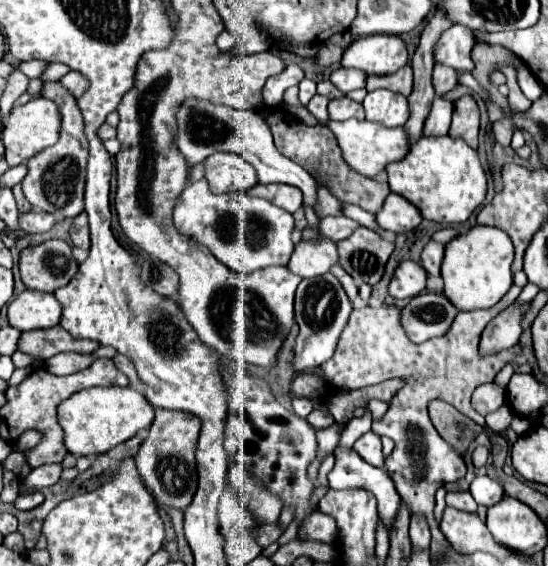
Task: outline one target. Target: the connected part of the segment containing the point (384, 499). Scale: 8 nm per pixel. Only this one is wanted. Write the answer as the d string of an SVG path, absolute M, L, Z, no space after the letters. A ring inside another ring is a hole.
M337 448L335 450L335 466L329 472L329 486L335 490L367 490L377 498L379 518L387 530L393 528L397 510L401 506L401 498L387 478L387 472L367 464L355 450Z

